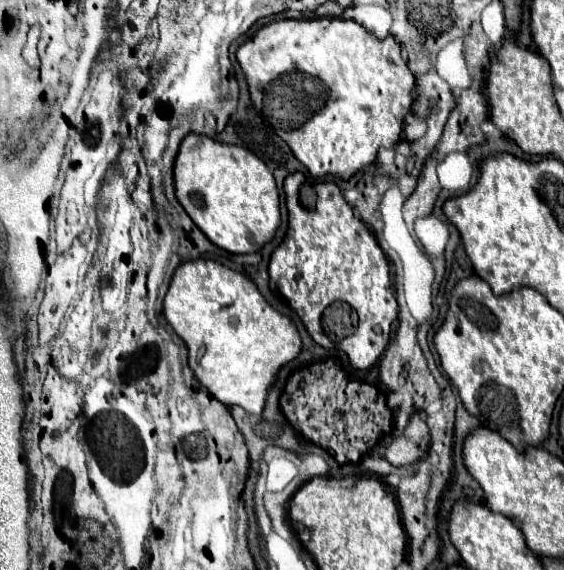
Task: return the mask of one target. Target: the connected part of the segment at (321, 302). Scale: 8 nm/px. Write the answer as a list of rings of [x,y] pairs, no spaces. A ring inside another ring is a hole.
[[[293,172],[285,178],[285,196],[287,196],[287,210],[289,210],[289,230],[285,240],[271,254],[271,262],[269,262],[271,282],[279,286],[281,296],[297,312],[297,316],[301,318],[307,332],[313,336],[317,344],[325,348],[339,346],[341,350],[347,352],[355,368],[369,368],[387,348],[389,336],[391,336],[391,324],[397,318],[397,300],[395,300],[395,292],[391,290],[389,260],[381,250],[375,234],[361,222],[361,218],[353,214],[353,208],[347,204],[343,192],[335,182],[307,182],[303,172]],[[307,186],[313,188],[313,194],[315,194],[313,202],[305,202],[303,198],[303,190]],[[337,300],[353,306],[359,316],[359,322],[357,322],[357,330],[351,336],[333,344],[321,328],[321,314],[329,304]]]

